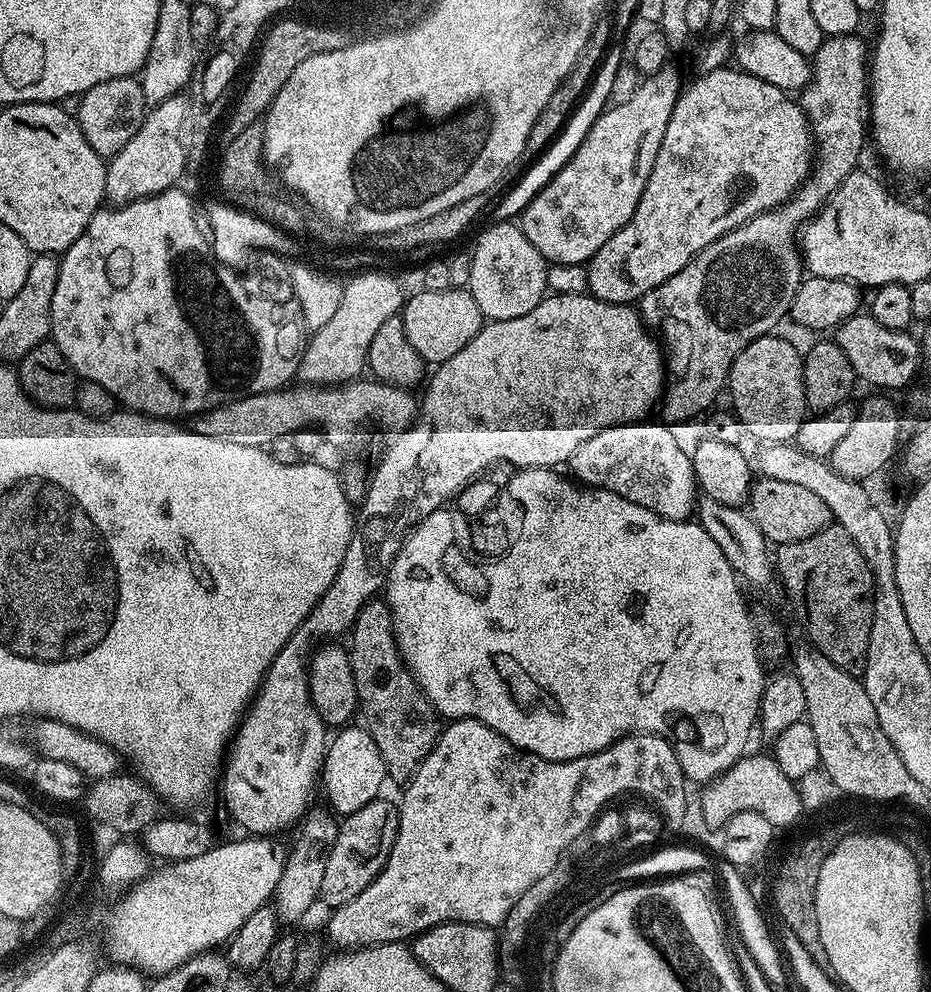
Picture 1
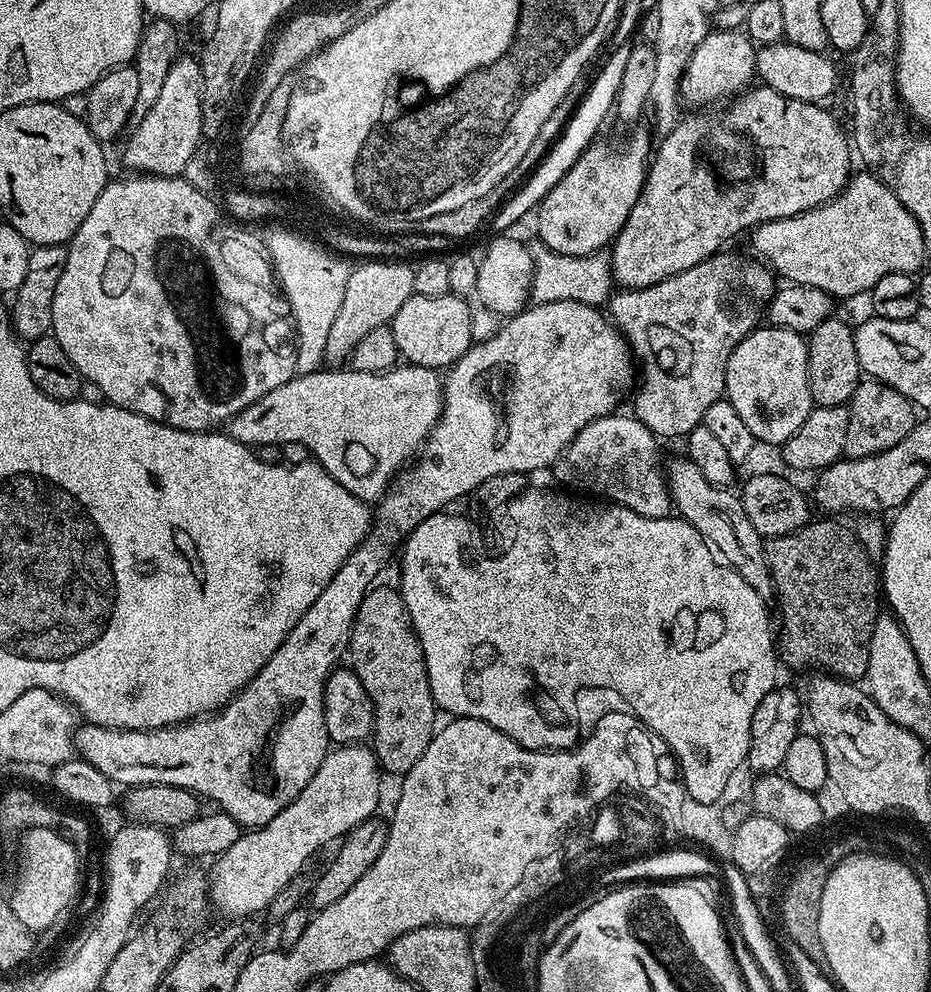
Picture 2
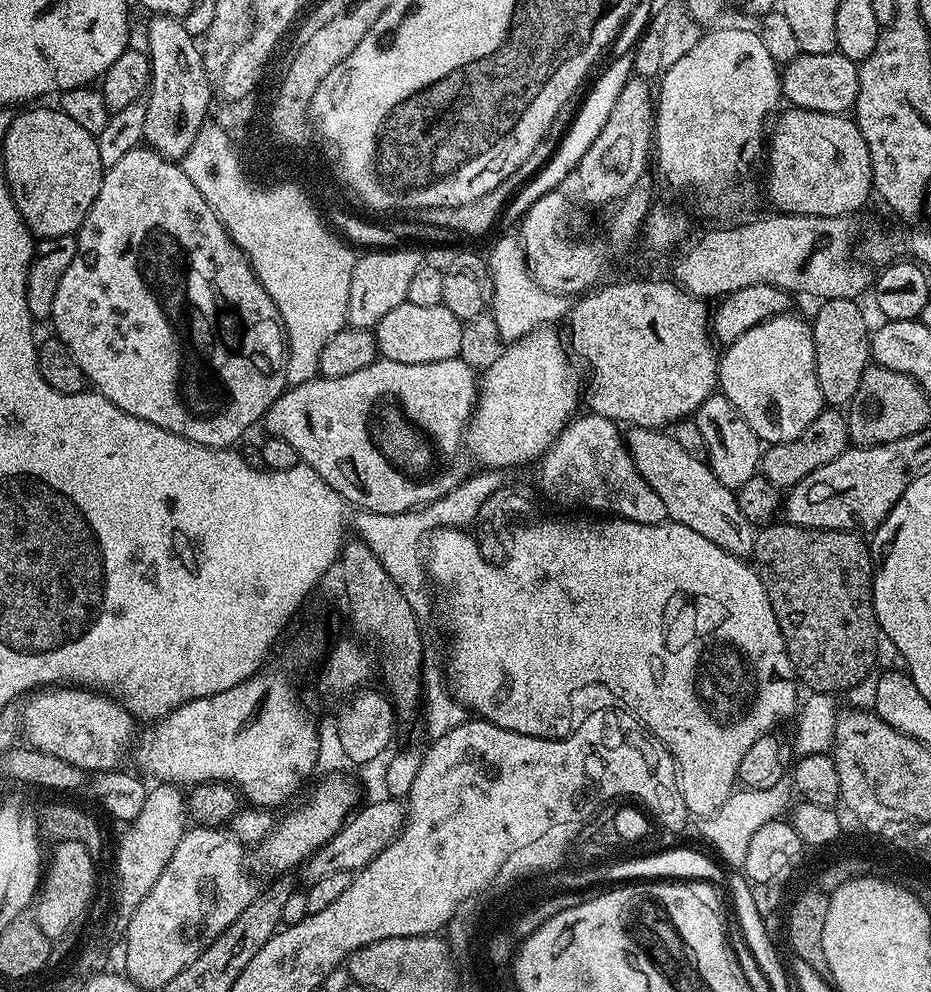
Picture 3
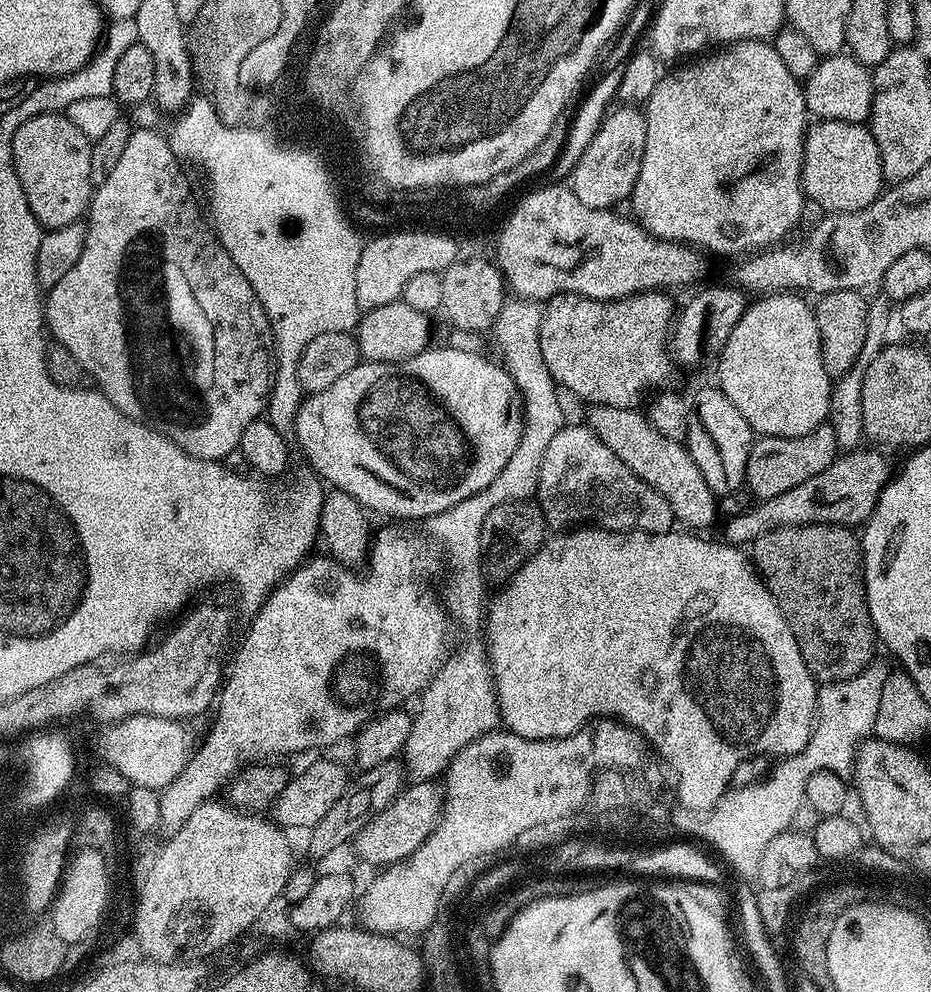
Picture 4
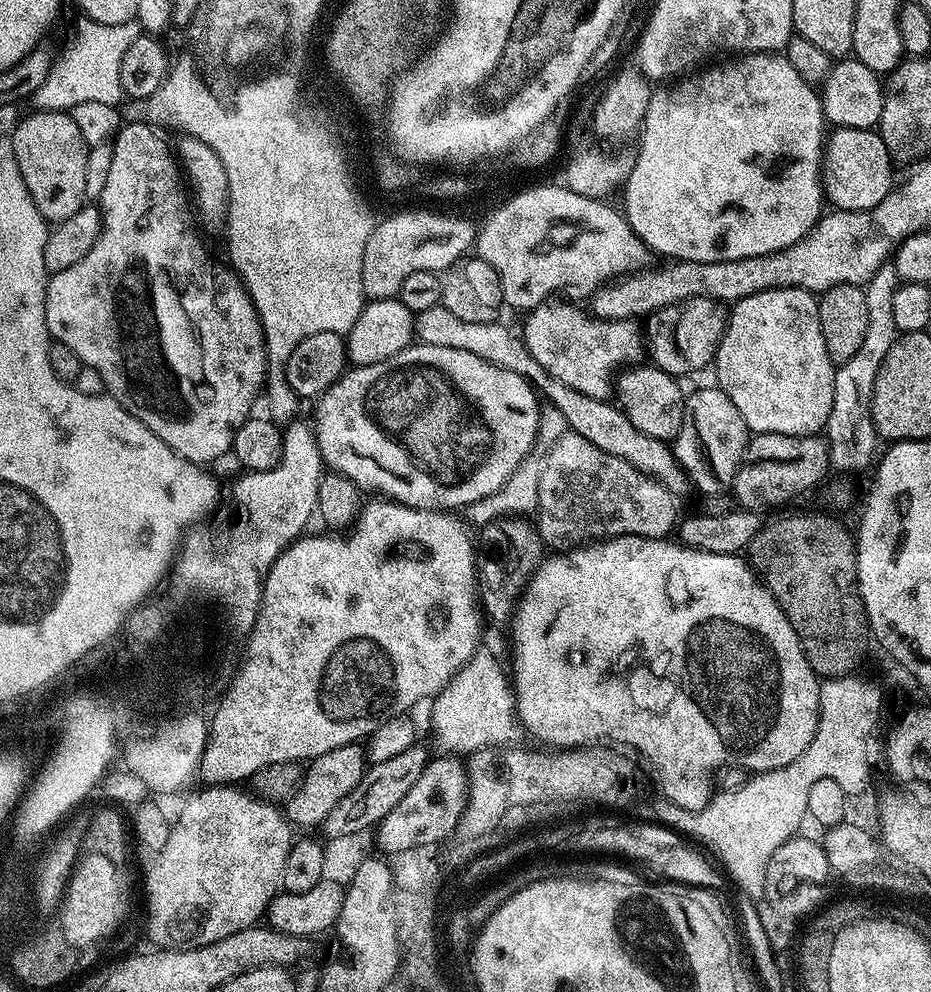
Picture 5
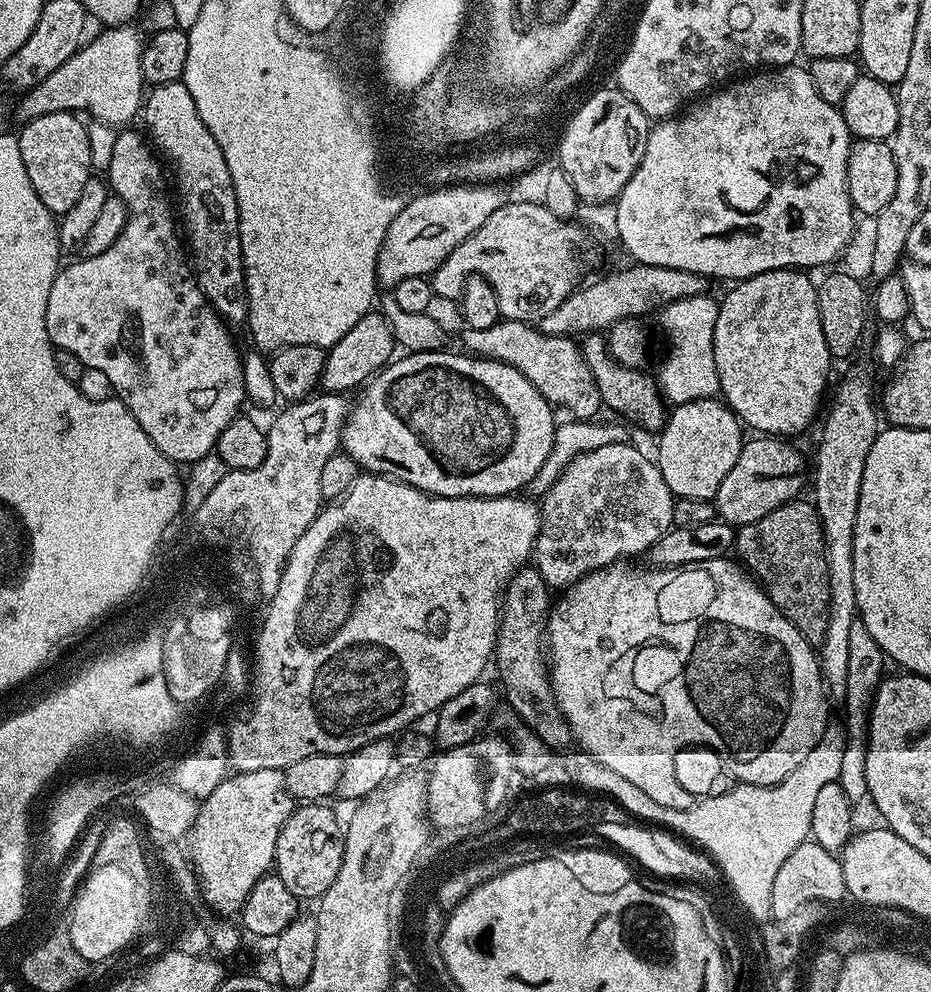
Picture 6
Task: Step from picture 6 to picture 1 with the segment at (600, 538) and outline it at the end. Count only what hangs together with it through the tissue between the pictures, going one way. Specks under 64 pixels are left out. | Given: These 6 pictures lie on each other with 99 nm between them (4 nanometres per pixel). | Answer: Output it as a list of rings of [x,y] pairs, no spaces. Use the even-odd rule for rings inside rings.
[[[648,423],[616,424],[613,428],[604,428],[601,432],[596,432],[590,442],[582,442],[582,446],[574,450],[570,461],[570,469],[572,468],[573,472],[571,475],[581,485],[610,490],[624,500],[634,502],[667,520],[687,521],[698,504],[698,485],[692,457],[686,450],[684,453],[683,446],[676,441],[676,436],[672,433],[675,431],[667,423]]]

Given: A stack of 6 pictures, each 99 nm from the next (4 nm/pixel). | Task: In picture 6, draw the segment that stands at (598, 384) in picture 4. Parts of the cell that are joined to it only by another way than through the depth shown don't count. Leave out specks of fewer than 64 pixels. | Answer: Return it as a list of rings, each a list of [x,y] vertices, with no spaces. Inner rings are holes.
[[[500,318],[496,324],[485,329],[465,327],[460,336],[460,344],[469,356],[477,356],[481,360],[497,360],[508,364],[525,376],[546,398],[549,404],[557,409],[565,408],[569,417],[580,422],[593,419],[596,411],[602,408],[599,390],[596,389],[595,378],[586,364],[580,345],[575,339],[567,336],[546,336],[539,327],[523,320],[505,320]]]

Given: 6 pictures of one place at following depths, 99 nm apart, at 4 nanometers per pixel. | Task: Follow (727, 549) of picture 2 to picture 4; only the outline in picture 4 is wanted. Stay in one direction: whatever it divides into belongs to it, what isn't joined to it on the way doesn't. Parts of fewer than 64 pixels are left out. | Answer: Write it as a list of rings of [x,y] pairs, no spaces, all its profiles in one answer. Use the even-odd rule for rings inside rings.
[[[594,404],[587,411],[586,427],[603,444],[610,446],[610,450],[614,450],[614,454],[618,454],[618,458],[622,458],[622,462],[626,462],[626,466],[630,466],[630,470],[634,470],[634,474],[642,478],[642,482],[658,490],[658,494],[662,494],[662,498],[670,502],[672,517],[679,525],[692,530],[704,530],[700,528],[713,524],[719,515],[718,497],[710,490],[710,486],[706,486],[702,470],[698,470],[694,458],[690,458],[683,443],[660,434],[647,415],[636,408]]]

